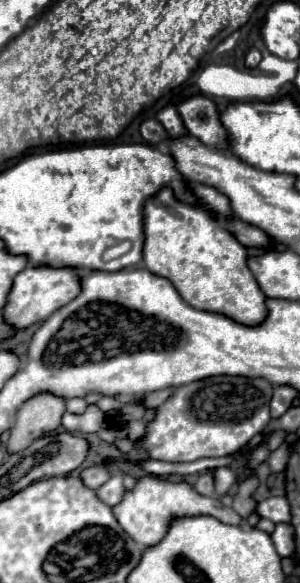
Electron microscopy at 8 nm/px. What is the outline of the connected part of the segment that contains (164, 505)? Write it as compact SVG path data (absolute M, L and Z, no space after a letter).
M144 475L136 481L132 491L124 493L124 499L112 507L112 513L116 515L120 527L136 539L142 547L156 545L168 531L168 521L172 517L182 517L182 515L212 515L222 523L228 525L240 525L242 517L232 509L224 507L218 499L200 495L190 483L186 481L170 481L170 479L160 479L154 475Z

